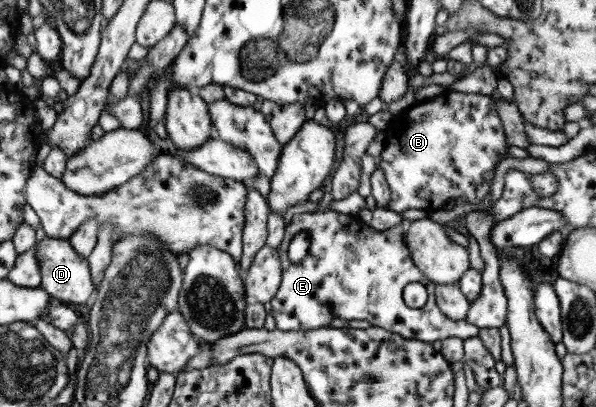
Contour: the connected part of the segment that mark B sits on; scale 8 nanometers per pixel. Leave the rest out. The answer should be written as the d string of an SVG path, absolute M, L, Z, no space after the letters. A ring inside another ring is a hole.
M446 89L433 99L423 100L423 103L415 105L415 119L411 119L409 115L409 111L402 110L390 117L384 128L385 138L377 165L383 170L390 189L390 201L386 209L395 214L404 209L422 209L432 213L441 209L445 202L455 199L464 199L469 205L479 205L490 192L495 163L498 163L500 157L518 154L505 143L496 105L489 96Z

